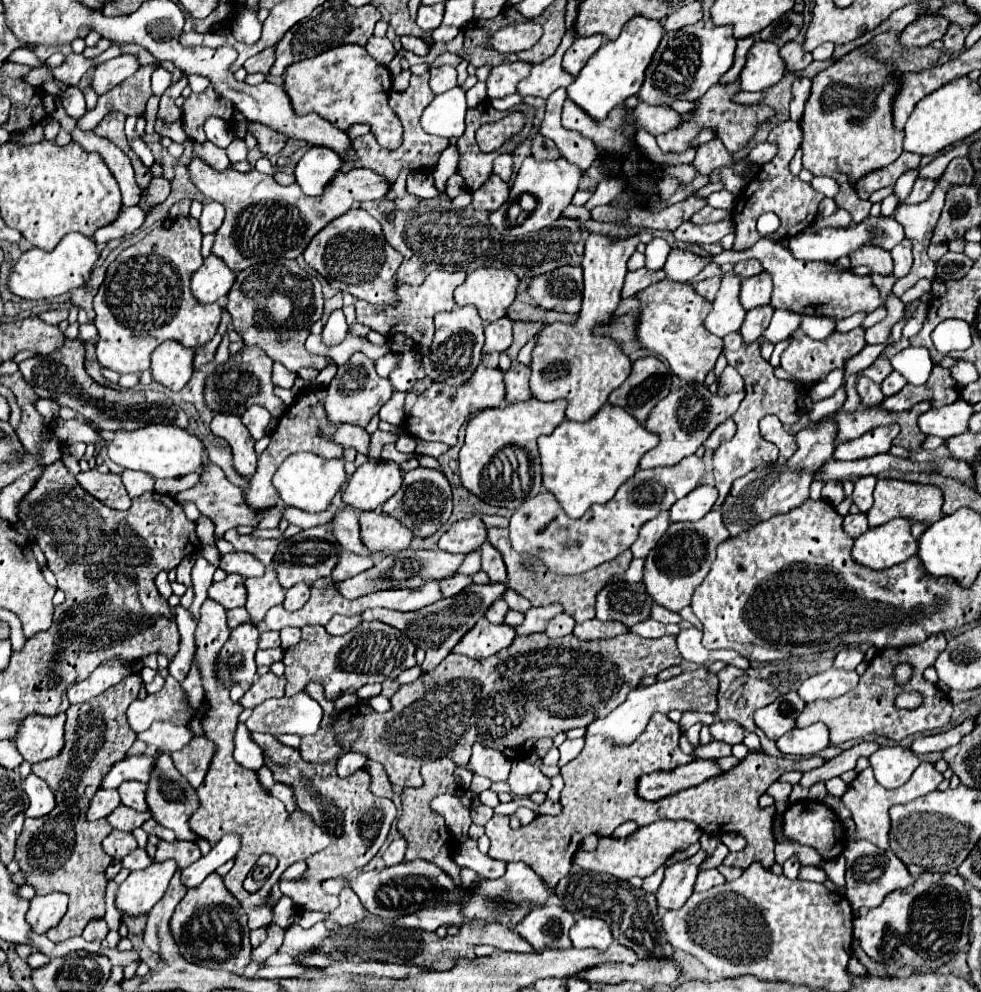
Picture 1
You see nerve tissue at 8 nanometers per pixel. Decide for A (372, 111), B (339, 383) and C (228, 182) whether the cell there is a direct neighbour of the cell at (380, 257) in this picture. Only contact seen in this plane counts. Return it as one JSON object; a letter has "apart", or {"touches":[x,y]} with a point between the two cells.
{"A":"apart","B":"apart","C":{"touches":[324,227]}}

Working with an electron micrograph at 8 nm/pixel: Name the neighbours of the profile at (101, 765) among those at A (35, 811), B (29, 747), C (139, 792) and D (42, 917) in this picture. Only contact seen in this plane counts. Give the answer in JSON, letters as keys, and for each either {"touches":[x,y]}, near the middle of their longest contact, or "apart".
{"A":{"touches":[52,793]},"B":{"touches":[59,751]},"C":"apart","D":{"touches":[67,905]}}

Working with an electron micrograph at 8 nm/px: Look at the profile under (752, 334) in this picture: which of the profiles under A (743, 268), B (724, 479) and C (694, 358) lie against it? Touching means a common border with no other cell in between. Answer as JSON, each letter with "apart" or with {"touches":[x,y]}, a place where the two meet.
{"A":"apart","B":{"touches":[743,339]},"C":"apart"}

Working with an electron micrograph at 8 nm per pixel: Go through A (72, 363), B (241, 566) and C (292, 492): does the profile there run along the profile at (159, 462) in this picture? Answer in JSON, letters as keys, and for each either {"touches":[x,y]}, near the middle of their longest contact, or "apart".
{"A":{"touches":[151,423]},"B":"apart","C":"apart"}

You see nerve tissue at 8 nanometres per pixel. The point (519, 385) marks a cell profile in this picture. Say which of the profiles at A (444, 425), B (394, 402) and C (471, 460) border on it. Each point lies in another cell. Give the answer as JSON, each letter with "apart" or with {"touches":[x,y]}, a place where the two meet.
{"A":{"touches":[505,387]},"B":"apart","C":{"touches":[519,401]}}

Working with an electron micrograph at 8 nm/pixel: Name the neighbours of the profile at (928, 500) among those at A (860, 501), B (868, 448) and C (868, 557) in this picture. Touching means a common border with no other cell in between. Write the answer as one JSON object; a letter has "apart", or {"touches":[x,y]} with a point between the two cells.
{"A":{"touches":[873,496]},"B":"apart","C":{"touches":[893,519]}}

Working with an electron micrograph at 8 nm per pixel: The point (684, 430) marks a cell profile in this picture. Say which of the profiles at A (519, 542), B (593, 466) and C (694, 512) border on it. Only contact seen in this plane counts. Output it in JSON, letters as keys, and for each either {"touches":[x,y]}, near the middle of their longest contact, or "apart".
{"A":{"touches":[666,465]},"B":{"touches":[654,446]},"C":"apart"}

